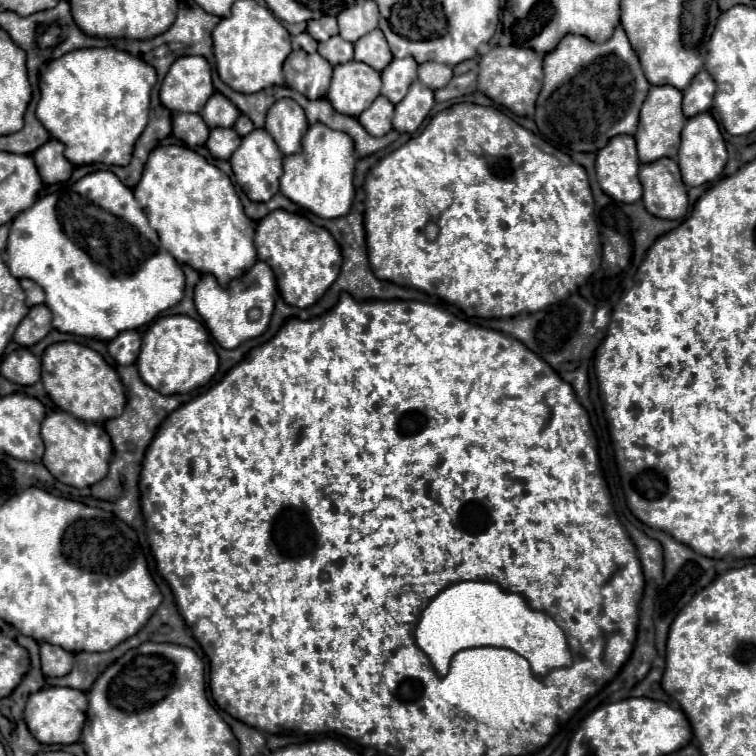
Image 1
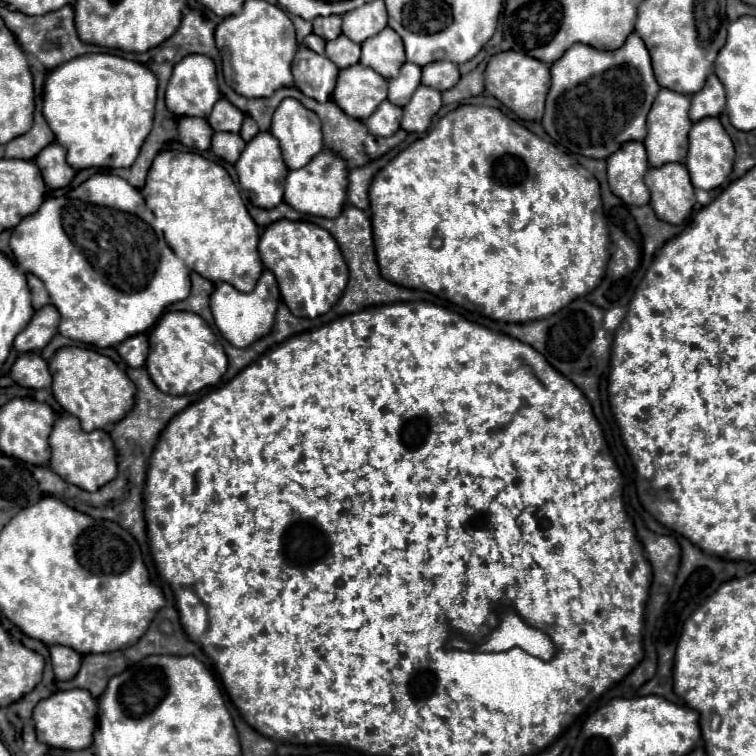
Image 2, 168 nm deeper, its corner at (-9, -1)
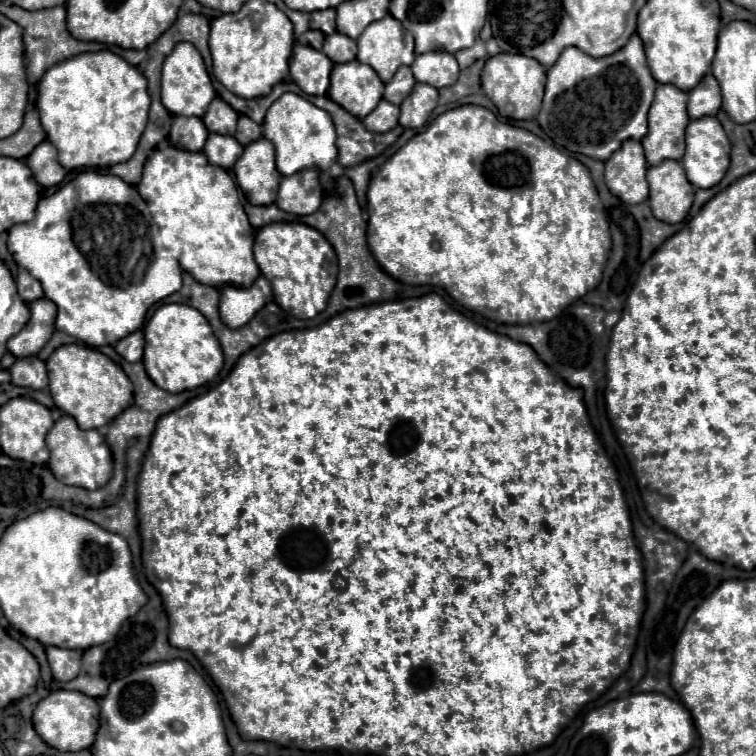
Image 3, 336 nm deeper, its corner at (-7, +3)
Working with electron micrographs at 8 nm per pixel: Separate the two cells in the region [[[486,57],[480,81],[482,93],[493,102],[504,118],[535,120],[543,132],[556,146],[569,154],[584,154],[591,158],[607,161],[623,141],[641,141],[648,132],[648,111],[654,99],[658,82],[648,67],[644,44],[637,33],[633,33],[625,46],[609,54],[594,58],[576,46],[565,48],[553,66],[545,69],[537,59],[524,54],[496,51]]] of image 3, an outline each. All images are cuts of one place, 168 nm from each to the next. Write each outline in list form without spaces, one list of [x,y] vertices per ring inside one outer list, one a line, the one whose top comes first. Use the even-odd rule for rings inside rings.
[[[633,33],[625,46],[609,54],[594,58],[576,46],[565,48],[553,66],[546,69],[546,85],[541,110],[535,122],[556,146],[569,154],[584,154],[607,161],[623,141],[641,141],[648,132],[648,111],[654,99],[658,82],[648,67],[644,44],[637,33]]]
[[[496,51],[486,57],[480,81],[482,93],[493,102],[504,118],[519,120],[535,120],[541,110],[546,85],[546,69],[537,59],[524,54]]]

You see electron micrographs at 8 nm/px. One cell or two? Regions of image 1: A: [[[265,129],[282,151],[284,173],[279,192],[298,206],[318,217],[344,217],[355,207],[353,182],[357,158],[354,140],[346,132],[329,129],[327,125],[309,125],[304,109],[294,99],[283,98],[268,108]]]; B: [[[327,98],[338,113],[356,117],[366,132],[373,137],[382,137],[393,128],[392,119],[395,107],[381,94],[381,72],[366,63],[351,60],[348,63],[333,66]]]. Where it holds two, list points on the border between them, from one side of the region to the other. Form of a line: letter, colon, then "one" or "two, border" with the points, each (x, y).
A: two, border (309, 125), (301, 137), (300, 150), (291, 155), (284, 156)
B: two, border (380, 93), (368, 106), (356, 117)

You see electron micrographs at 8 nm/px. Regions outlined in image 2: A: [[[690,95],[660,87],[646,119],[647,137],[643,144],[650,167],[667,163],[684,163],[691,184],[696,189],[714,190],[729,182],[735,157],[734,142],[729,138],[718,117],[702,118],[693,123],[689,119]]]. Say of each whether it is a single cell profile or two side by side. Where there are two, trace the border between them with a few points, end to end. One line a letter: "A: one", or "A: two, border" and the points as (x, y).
A: two, border (693, 123), (686, 135), (687, 148), (684, 163)

